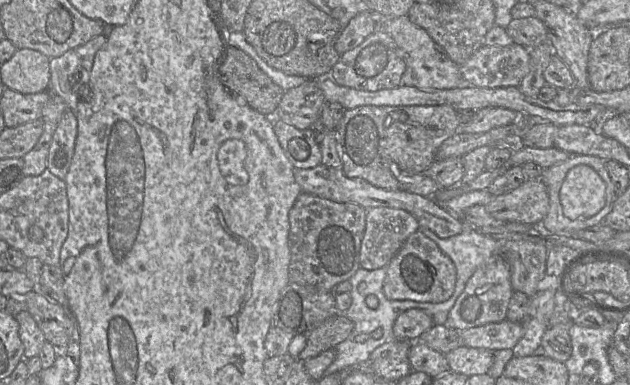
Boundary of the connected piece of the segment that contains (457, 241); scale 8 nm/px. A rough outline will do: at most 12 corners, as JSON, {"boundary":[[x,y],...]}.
{"boundary":[[470,224],[445,239],[419,231],[454,263],[458,297],[475,271],[501,254],[502,239]]}

